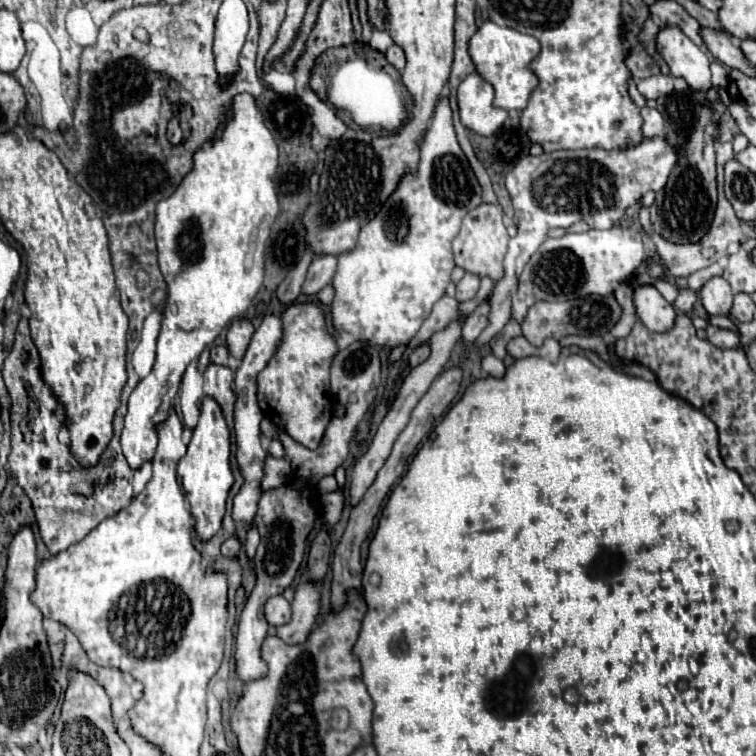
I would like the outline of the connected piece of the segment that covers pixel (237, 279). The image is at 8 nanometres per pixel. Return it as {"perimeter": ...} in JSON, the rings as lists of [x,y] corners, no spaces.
{"perimeter":[[[249,94],[235,96],[233,118],[225,126],[223,134],[205,144],[193,160],[193,170],[183,178],[175,194],[157,204],[155,238],[159,250],[159,268],[167,282],[167,302],[161,322],[161,334],[157,338],[157,360],[153,372],[143,378],[129,398],[129,412],[125,416],[125,428],[121,434],[121,448],[131,468],[139,468],[153,458],[157,448],[157,426],[163,424],[173,408],[181,378],[187,366],[211,344],[235,318],[239,318],[249,306],[263,284],[265,270],[265,242],[269,238],[271,224],[277,218],[279,204],[275,194],[275,168],[277,146],[271,132],[259,116],[255,98]]]}

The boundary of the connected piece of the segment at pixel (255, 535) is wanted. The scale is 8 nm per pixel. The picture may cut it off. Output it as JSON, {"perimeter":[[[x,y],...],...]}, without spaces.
{"perimeter":[[[251,526],[251,528],[247,530],[245,537],[245,550],[247,550],[247,556],[249,556],[249,558],[255,556],[257,544],[259,544],[259,532],[255,526]]]}

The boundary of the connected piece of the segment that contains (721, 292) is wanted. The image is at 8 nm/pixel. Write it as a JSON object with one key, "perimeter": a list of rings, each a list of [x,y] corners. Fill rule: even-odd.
{"perimeter":[[[723,276],[709,278],[703,288],[699,290],[699,298],[703,302],[703,308],[713,316],[725,316],[731,310],[733,304],[733,292],[731,286]]]}

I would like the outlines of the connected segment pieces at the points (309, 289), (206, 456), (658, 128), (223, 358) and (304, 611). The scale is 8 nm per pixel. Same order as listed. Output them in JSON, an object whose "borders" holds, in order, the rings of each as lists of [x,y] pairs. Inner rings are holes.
{"borders":[[[[333,254],[317,256],[309,266],[309,272],[303,284],[303,294],[317,294],[325,284],[333,280],[335,268],[337,268],[337,256]]],[[[205,396],[201,402],[199,422],[193,428],[193,438],[187,446],[187,454],[183,456],[183,460],[179,460],[179,468],[177,468],[181,486],[185,490],[185,498],[197,522],[195,532],[203,540],[209,540],[213,534],[221,530],[221,520],[225,516],[225,504],[229,498],[229,490],[235,482],[229,456],[231,456],[231,434],[229,434],[227,422],[223,418],[219,404],[211,396]]],[[[641,108],[641,118],[643,118],[643,138],[653,138],[663,134],[663,116],[655,108]]],[[[213,346],[213,348],[211,348],[211,362],[213,362],[213,364],[227,366],[227,360],[229,360],[229,350],[227,350],[227,346]]],[[[311,580],[301,582],[295,590],[295,600],[291,602],[291,608],[293,618],[289,620],[289,624],[277,628],[277,636],[287,644],[301,644],[311,632],[321,608],[321,592],[317,590],[317,584]]]]}

